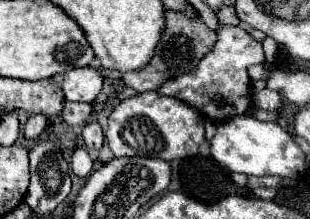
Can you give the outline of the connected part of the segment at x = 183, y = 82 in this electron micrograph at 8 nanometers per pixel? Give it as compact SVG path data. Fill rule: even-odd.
M221 26L217 30L217 44L205 56L205 60L199 62L197 70L193 74L187 74L183 78L167 80L159 92L167 96L175 96L191 106L195 106L203 116L219 122L231 116L245 114L251 106L251 80L247 76L247 66L265 62L263 48L259 42L253 42L245 30L239 26Z

